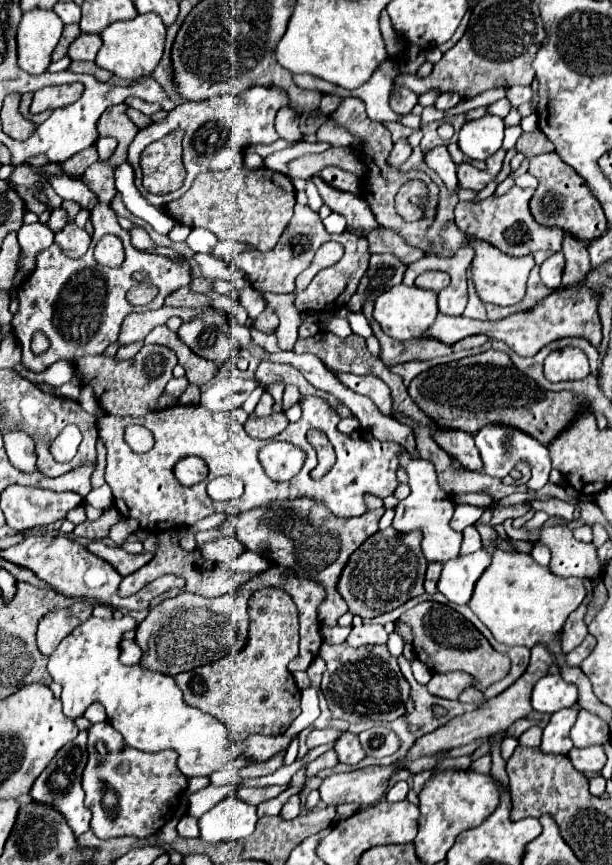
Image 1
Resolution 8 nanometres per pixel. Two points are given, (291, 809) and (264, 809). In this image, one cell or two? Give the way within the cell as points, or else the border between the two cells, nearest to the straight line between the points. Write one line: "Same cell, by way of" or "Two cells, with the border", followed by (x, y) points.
Two cells, with the border (278, 816), (280, 810), (282, 809), (282, 806), (289, 800), (289, 797), (291, 795), (298, 794)

